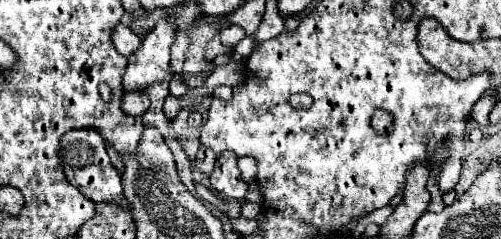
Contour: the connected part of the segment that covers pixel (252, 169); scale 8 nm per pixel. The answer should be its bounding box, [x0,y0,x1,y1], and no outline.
[239,157,257,183]

